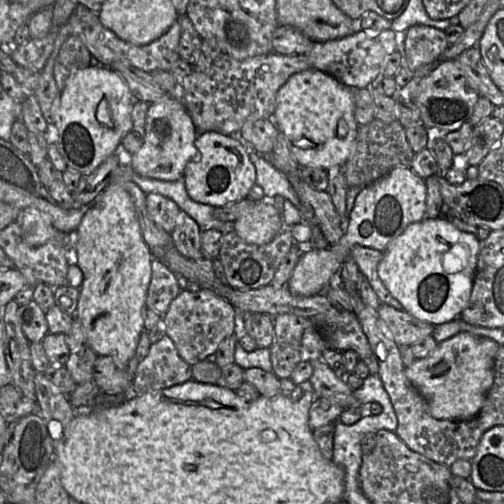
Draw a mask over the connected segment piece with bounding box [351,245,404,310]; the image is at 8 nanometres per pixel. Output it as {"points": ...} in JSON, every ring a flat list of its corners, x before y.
{"points":[[360,245,354,246,351,250,351,258,358,265,361,273,368,279,381,303,392,306,397,310,404,310,401,303,390,294,378,276,377,268,383,255,384,252]]}

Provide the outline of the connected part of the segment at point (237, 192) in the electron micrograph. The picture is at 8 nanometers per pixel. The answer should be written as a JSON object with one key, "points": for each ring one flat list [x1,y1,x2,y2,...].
{"points":[[220,132,198,133,195,147,197,155,188,162,184,170,185,188,194,201,220,207,239,202,248,196,251,187,256,184,256,168,249,157,251,148,243,141,240,134,228,136]]}

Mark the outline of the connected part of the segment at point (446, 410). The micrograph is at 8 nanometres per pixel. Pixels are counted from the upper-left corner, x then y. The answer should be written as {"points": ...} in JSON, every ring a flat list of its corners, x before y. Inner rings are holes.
{"points":[[462,331,438,343,436,349,426,358,416,359,405,367,406,376,427,401,431,415,436,419,466,421,475,418,480,412,487,393,494,381,494,362,499,344,486,337]]}

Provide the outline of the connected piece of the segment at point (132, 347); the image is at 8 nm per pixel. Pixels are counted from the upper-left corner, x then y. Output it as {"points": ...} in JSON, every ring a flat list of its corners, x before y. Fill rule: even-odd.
{"points":[[110,182,97,195,76,229,75,250,76,265,83,273,83,281,74,318,81,322,88,344,98,356,110,356,119,369,127,370,129,361,135,356,140,334,145,330,144,307,153,257,143,239,133,200,122,186]]}

